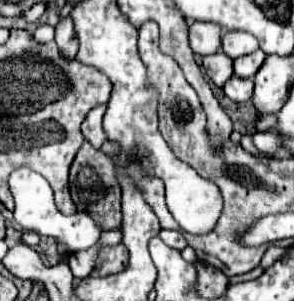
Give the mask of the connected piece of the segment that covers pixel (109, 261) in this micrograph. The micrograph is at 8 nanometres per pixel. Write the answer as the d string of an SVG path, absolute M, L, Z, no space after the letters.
M118 244L114 248L102 248L96 260L96 270L92 270L92 276L108 276L124 270L128 266L128 250L126 246Z

